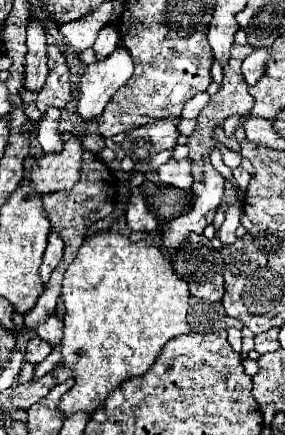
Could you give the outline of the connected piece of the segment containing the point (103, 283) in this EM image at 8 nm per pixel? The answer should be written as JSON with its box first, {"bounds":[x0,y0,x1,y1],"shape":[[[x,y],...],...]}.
{"bounds":[58,232,190,416],"shape":[[[102,232],[102,234],[96,234],[96,236],[86,238],[86,240],[82,242],[76,258],[72,260],[72,264],[70,264],[68,270],[64,272],[64,280],[62,280],[62,300],[64,300],[64,308],[66,308],[64,318],[62,318],[62,322],[64,322],[64,338],[62,338],[62,344],[60,344],[60,346],[62,346],[62,362],[76,372],[76,384],[74,384],[74,388],[72,388],[70,392],[66,392],[66,394],[62,396],[58,408],[60,408],[66,416],[70,416],[70,414],[74,414],[74,412],[88,412],[88,414],[92,414],[100,404],[104,404],[104,400],[108,398],[108,394],[110,394],[114,388],[118,388],[124,380],[128,380],[128,378],[132,378],[132,376],[142,376],[142,374],[154,364],[154,360],[156,360],[156,356],[160,354],[162,346],[164,346],[168,340],[184,334],[184,328],[178,328],[176,322],[180,320],[180,316],[178,316],[180,312],[182,312],[182,314],[188,312],[188,298],[190,298],[190,294],[188,294],[186,282],[182,282],[182,278],[178,278],[178,276],[174,274],[174,268],[170,266],[170,258],[164,256],[164,254],[160,252],[160,248],[156,248],[154,244],[150,244],[150,242],[146,242],[146,240],[130,242],[128,236],[118,234],[118,232]]]}

